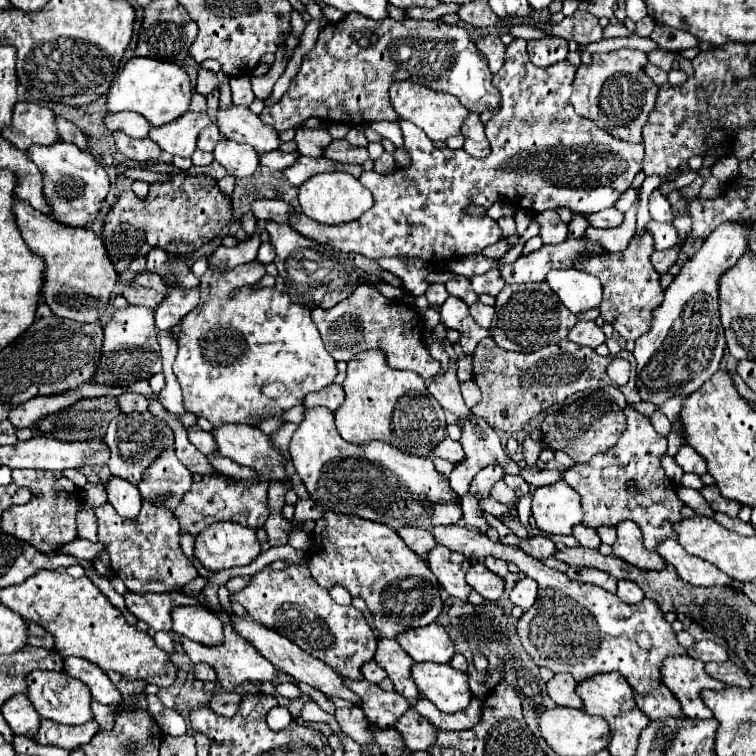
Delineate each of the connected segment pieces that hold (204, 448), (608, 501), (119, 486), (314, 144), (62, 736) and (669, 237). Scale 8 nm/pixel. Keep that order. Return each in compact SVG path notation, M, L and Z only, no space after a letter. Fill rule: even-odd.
M193 426L187 434L189 434L189 442L191 442L201 454L205 454L205 456L217 454L217 444L215 444L211 432L203 432L203 430L199 430L199 426Z
M625 406L627 430L619 438L619 442L605 454L593 456L585 464L575 464L565 470L563 480L581 494L581 506L585 508L583 524L599 528L599 526L615 526L621 520L633 520L643 532L643 544L647 550L655 550L661 540L675 536L673 524L681 520L681 500L677 498L673 480L661 468L661 458L667 450L667 438L657 434L647 416ZM627 476L633 476L641 488L641 494L631 494L625 488Z
M113 476L107 482L107 494L109 494L109 504L125 518L133 520L133 516L139 514L141 510L141 494L133 484L127 484L127 480L121 480Z
M323 126L315 128L315 130L301 128L301 130L297 130L295 140L297 140L297 150L303 156L323 156L325 148L333 142L331 134Z
M41 720L35 740L39 744L51 744L51 746L59 746L65 750L75 750L75 748L87 744L97 734L97 730L99 728L97 728L95 720L89 720L79 726L65 726L65 724L57 724L53 720Z
M651 220L645 228L655 240L655 250L665 250L677 242L677 232L671 224L659 224L659 222Z

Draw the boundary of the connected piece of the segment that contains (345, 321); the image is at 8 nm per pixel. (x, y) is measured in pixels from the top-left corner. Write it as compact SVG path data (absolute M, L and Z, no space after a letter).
M361 284L357 286L357 290L343 302L339 302L337 306L333 306L331 310L323 310L323 308L315 308L313 310L313 322L317 324L319 332L321 332L321 338L323 338L323 344L327 348L327 352L335 358L335 360L353 360L353 356L357 356L359 352L363 350L383 350L385 352L385 358L387 358L387 364L389 368L395 368L395 370L411 370L411 372L417 372L421 374L425 380L435 376L441 368L441 362L435 360L429 350L427 350L427 344L425 344L425 320L421 318L419 310L415 306L409 306L409 304L401 304L401 302L395 302L395 300L389 300L385 298L379 290L377 290L377 284Z

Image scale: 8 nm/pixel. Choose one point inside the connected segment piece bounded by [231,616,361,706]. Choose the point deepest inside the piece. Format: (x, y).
(289, 658)

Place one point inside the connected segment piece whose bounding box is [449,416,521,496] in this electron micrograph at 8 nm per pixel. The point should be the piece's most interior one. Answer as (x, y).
(481, 444)

